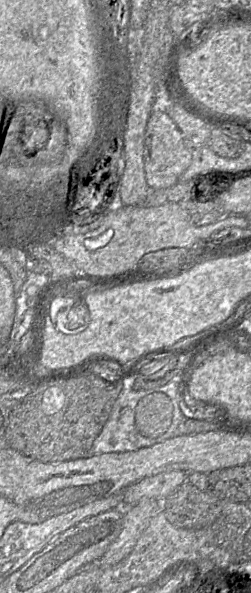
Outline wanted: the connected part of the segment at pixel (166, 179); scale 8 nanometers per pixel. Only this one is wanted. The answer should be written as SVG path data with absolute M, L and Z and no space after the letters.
M165 104L156 107L147 122L144 147L144 171L146 183L151 189L165 189L175 185L179 176L191 164L191 153L184 144L184 137L169 116Z

